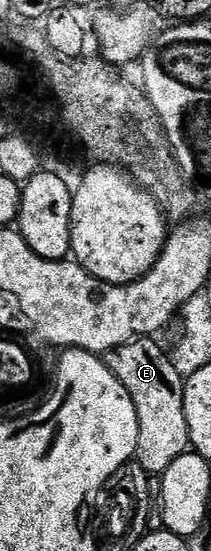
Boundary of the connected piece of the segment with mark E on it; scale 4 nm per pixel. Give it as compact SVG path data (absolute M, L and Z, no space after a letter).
M140 338L106 353L107 369L125 386L137 410L137 450L134 459L144 468L147 476L162 476L177 458L189 451L191 435L189 422L185 422L183 385L185 376L175 368L174 359L163 353L155 338Z

